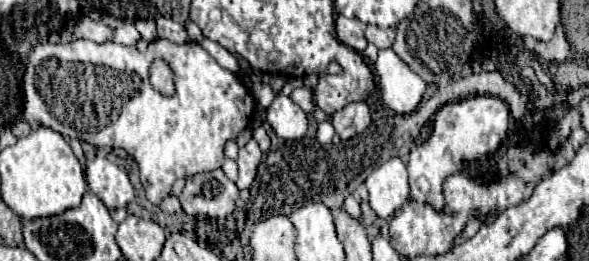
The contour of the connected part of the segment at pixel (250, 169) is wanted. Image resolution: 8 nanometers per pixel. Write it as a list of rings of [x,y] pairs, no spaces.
[[[250,140],[244,148],[240,148],[240,154],[238,154],[240,176],[238,176],[238,180],[236,180],[236,186],[238,186],[240,190],[252,186],[254,176],[256,176],[256,168],[258,168],[258,164],[260,164],[260,158],[262,158],[262,152],[260,152],[256,140]]]

